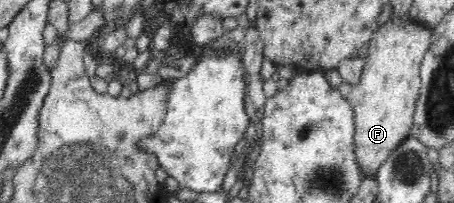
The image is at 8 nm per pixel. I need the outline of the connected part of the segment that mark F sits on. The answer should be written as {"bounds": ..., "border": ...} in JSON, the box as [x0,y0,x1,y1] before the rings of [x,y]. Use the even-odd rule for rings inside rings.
{"bounds":[347,16,432,178],"border":[[[410,16],[391,17],[377,27],[369,42],[365,67],[360,80],[352,85],[352,91],[347,97],[354,111],[354,152],[358,165],[361,167],[363,178],[377,178],[380,166],[389,158],[393,150],[408,136],[413,125],[415,106],[420,94],[420,72],[422,59],[430,46],[432,29],[420,25]]]}

